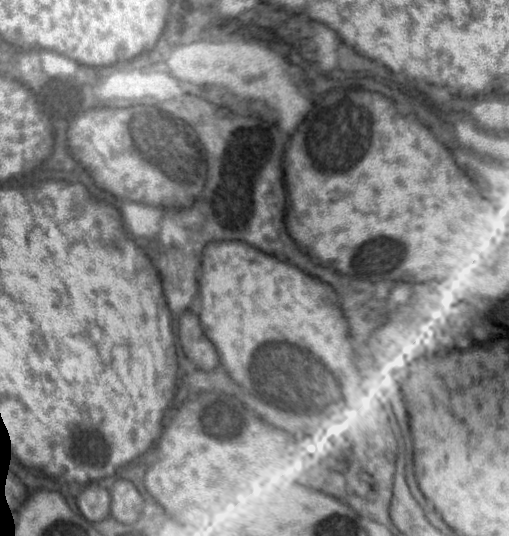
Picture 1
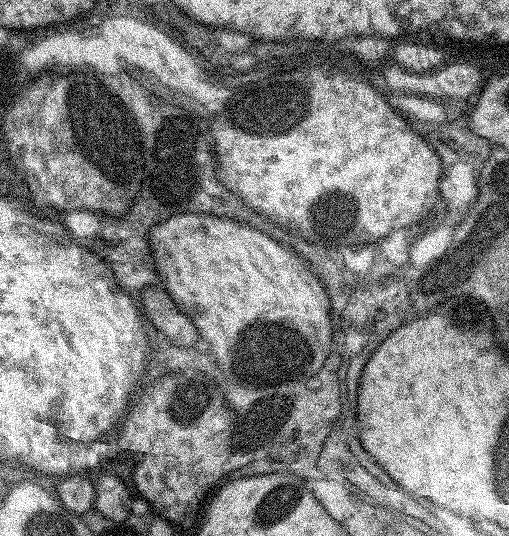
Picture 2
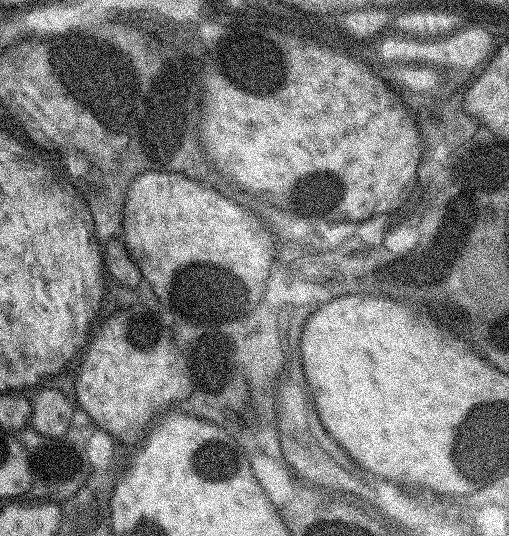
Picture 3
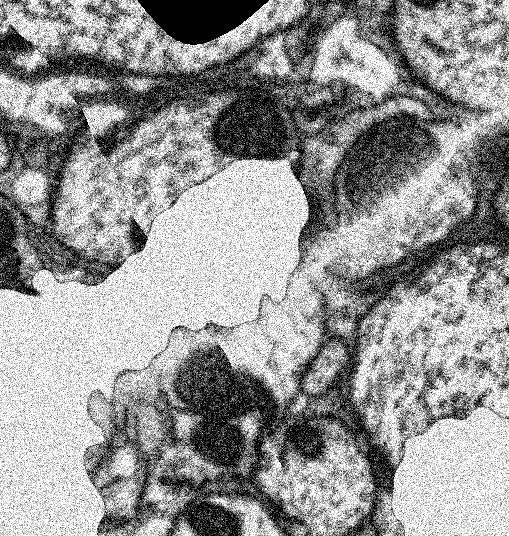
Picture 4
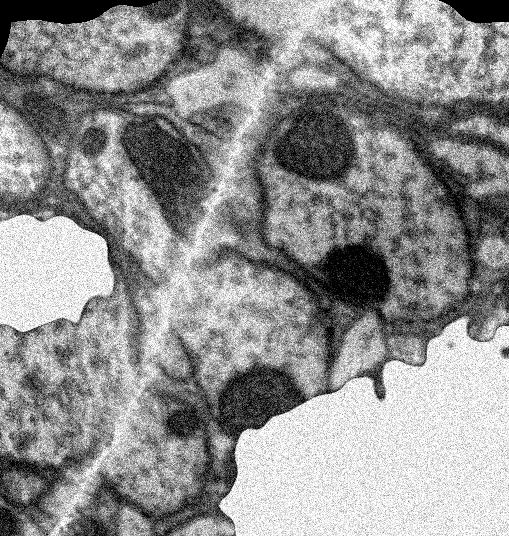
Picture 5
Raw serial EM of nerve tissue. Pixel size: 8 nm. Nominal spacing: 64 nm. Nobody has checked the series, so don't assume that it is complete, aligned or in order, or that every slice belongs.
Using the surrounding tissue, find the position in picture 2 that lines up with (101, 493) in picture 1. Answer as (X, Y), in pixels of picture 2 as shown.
(85, 485)

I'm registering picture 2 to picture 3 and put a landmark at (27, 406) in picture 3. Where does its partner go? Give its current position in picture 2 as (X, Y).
(90, 489)

